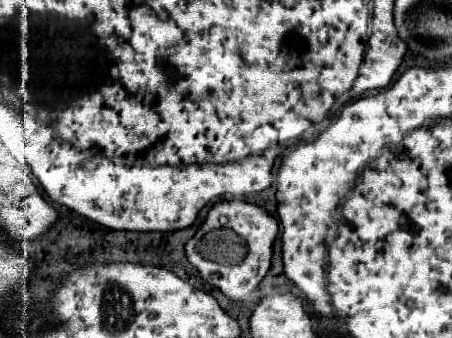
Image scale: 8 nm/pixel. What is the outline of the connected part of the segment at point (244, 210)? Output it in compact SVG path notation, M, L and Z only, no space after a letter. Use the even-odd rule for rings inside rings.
M224 201L210 209L206 221L200 225L196 235L186 243L186 255L188 255L188 261L200 271L204 281L208 281L216 289L220 289L228 299L232 299L236 303L244 303L248 307L250 303L258 301L258 283L264 279L264 275L270 269L272 245L276 241L276 235L278 235L278 223L272 215L268 215L266 209L252 205L252 203L244 203L244 201ZM220 215L228 215L226 225L220 223ZM226 233L228 235L236 233L236 237L242 237L242 239L228 239Z

